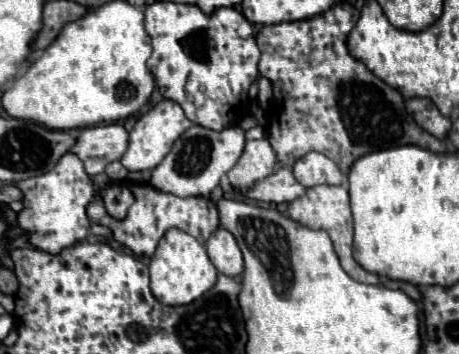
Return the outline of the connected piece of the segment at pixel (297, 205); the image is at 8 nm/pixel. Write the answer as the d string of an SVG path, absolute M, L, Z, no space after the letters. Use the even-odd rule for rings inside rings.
M313 186L309 188L301 198L295 198L293 202L289 202L289 218L307 226L307 228L321 228L329 234L329 238L333 240L333 246L335 246L335 252L339 256L339 262L341 262L341 268L357 282L363 282L363 284L379 284L381 278L377 274L369 274L365 272L355 260L353 260L353 254L351 254L351 244L353 244L353 218L351 218L351 210L349 210L349 194L347 194L347 188L343 186Z

